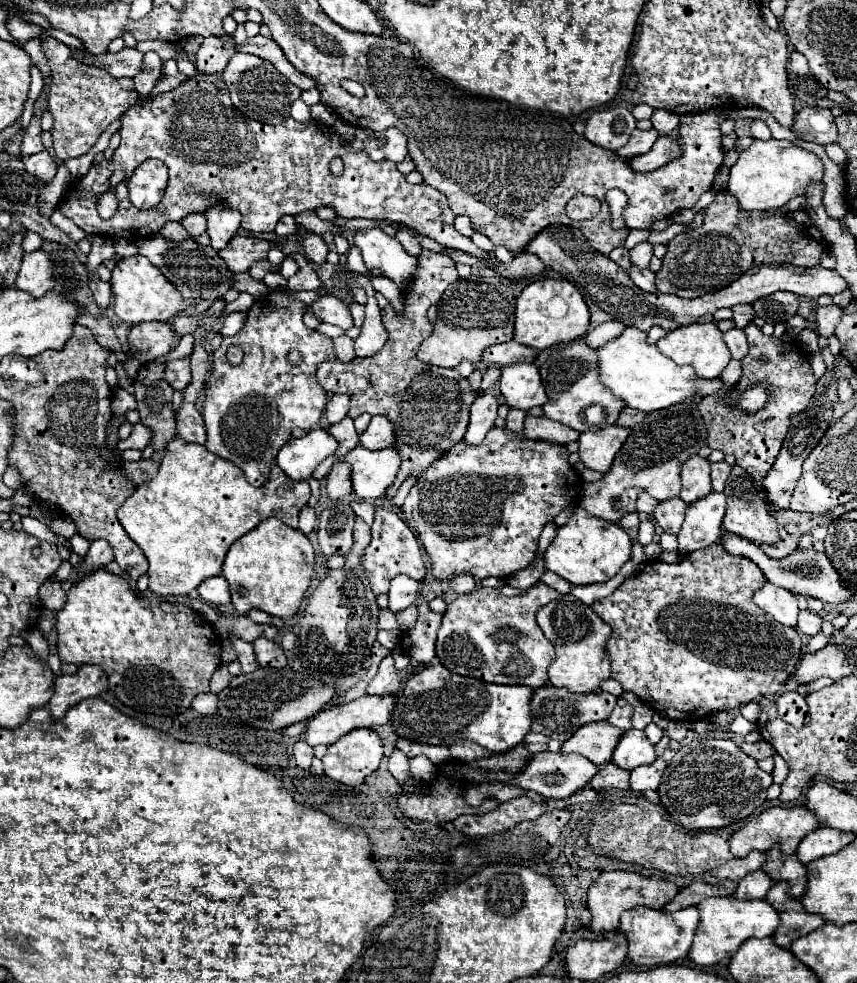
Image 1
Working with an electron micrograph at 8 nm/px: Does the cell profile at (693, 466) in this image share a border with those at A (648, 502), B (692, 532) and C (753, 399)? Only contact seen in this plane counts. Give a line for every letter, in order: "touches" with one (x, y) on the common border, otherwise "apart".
A: apart
B: touches (700, 498)
C: apart

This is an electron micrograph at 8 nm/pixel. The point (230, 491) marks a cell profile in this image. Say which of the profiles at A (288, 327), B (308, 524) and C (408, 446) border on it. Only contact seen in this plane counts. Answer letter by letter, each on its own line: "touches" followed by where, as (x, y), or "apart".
A: touches (240, 468)
B: touches (298, 515)
C: apart

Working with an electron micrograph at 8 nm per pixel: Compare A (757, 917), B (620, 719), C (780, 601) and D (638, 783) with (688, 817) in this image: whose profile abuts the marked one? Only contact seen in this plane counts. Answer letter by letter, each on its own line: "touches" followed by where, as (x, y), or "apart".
A: apart
B: apart
C: apart
D: touches (661, 776)

